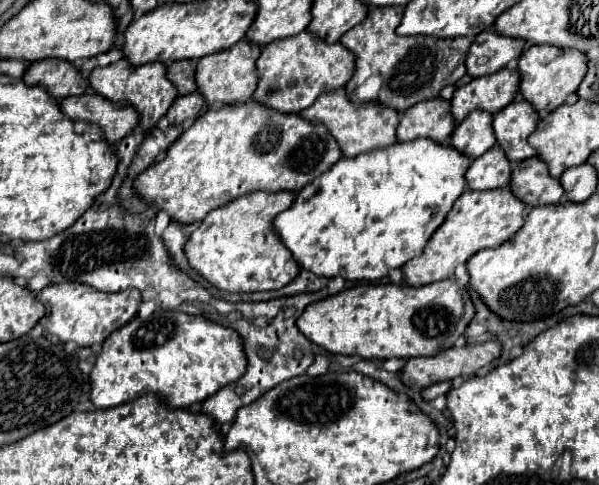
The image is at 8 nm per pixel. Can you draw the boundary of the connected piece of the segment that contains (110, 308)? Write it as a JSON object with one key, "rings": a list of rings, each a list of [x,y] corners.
{"rings":[[[76,281],[50,285],[38,293],[38,299],[48,307],[48,313],[40,319],[40,325],[44,325],[48,333],[60,337],[62,341],[74,341],[76,345],[86,347],[102,343],[112,331],[124,327],[130,319],[134,319],[138,313],[138,305],[142,301],[138,289],[104,293]]]}

